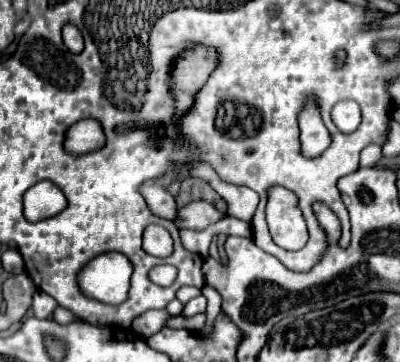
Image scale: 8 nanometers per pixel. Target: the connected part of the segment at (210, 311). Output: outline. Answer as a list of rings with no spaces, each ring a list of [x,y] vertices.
[[[203,287],[201,293],[207,297],[207,325],[205,325],[205,329],[201,333],[207,333],[211,329],[213,319],[221,311],[221,295],[215,289],[207,289],[207,287]]]

